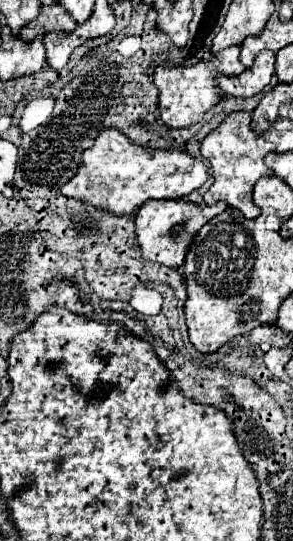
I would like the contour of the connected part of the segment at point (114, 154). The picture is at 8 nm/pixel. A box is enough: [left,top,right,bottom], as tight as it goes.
[60,130,208,216]

